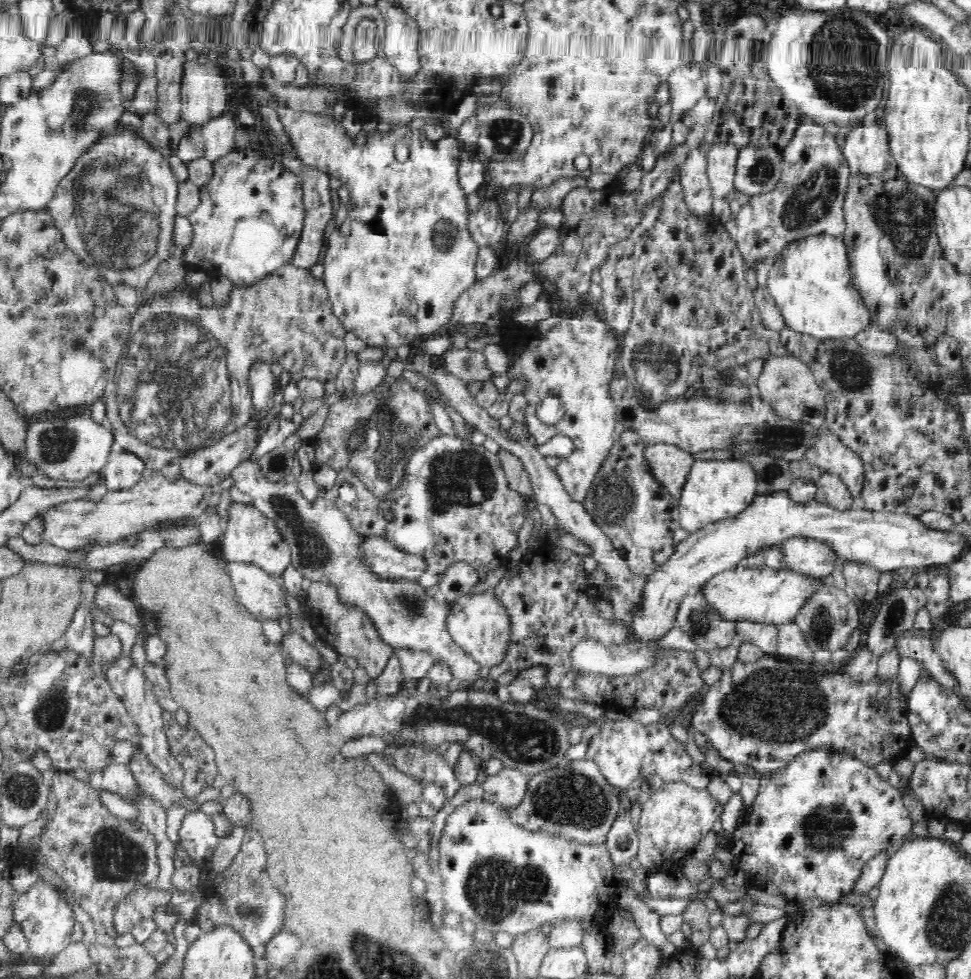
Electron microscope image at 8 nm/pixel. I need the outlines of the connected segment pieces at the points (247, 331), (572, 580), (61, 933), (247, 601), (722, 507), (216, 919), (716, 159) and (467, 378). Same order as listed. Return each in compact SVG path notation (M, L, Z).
M291 262L283 264L276 271L258 279L252 285L234 287L230 291L228 303L226 306L220 306L220 308L216 308L214 305L202 307L200 300L195 296L186 294L184 290L174 288L171 291L163 291L153 300L133 309L130 328L129 339L127 344L124 344L124 350L122 350L122 370L120 370L120 376L118 376L118 384L109 382L104 394L106 423L114 434L116 449L123 452L134 452L137 456L140 456L140 459L144 460L148 471L151 472L162 473L162 470L168 467L174 458L181 459L201 449L212 448L213 445L220 443L227 435L247 428L255 420L258 410L255 408L248 380L251 364L256 359L269 364L281 364L284 369L291 373L292 378L308 377L325 383L328 380L335 380L347 355L346 345L344 344L347 330L333 313L333 304L329 299L325 282L322 278L313 276L309 269L297 267Z
M556 546L553 547L557 548L557 550L552 550L552 554L548 556L548 558L552 558L552 560L544 560L544 562L532 562L530 570L532 570L534 574L528 574L526 562L520 562L516 566L514 566L513 571L506 573L502 580L498 583L498 585L492 590L492 592L496 594L496 596L500 599L500 602L504 605L505 611L508 613L509 616L509 641L506 654L498 664L492 665L489 671L490 678L492 678L492 680L494 681L496 680L496 678L498 678L498 676L506 674L508 670L520 672L524 669L530 668L531 666L546 665L546 667L548 667L548 686L550 686L550 688L556 692L559 690L560 682L564 678L565 668L572 667L571 663L569 662L569 652L574 643L577 643L580 639L583 639L584 637L592 637L602 641L602 643L622 643L628 641L628 629L624 625L624 622L622 620L617 620L615 623L613 623L610 620L603 618L602 614L598 611L598 608L596 607L596 599L590 597L590 594L592 594L592 592L590 592L588 588L591 588L592 585L588 583L588 573L583 566L583 557L574 554L570 550L558 548Z
M38 880L30 890L14 898L15 922L21 925L29 943L29 952L35 958L56 957L72 942L72 934L75 926L75 916L68 902L57 892L57 889L48 882Z
M232 562L225 566L227 567L235 590L235 597L239 601L240 606L246 607L252 615L262 621L279 621L282 616L288 617L288 606L284 601L284 589L280 587L278 578L248 562Z
M738 459L698 460L692 464L680 496L676 499L679 525L686 532L696 532L704 526L722 519L732 518L742 512L755 499L756 475L748 463Z
M246 830L238 854L228 867L216 874L211 891L208 892L208 908L204 900L198 911L203 932L228 926L240 933L255 958L264 956L267 942L284 928L285 899L269 878L264 842L258 830Z
M718 143L709 148L707 177L714 199L724 199L729 192L735 191L733 178L738 151L730 143Z
M452 346L446 350L444 357L446 357L446 370L466 383L493 378L492 370L488 368L483 353L471 351L468 347Z

